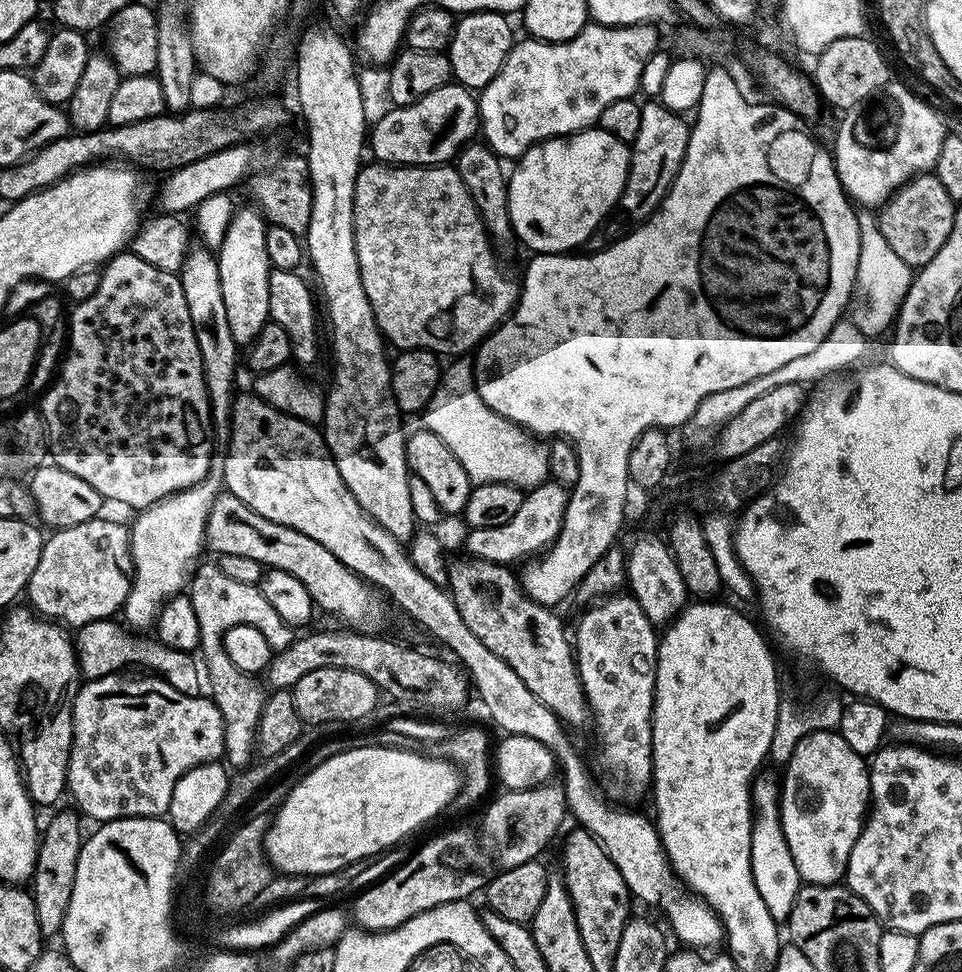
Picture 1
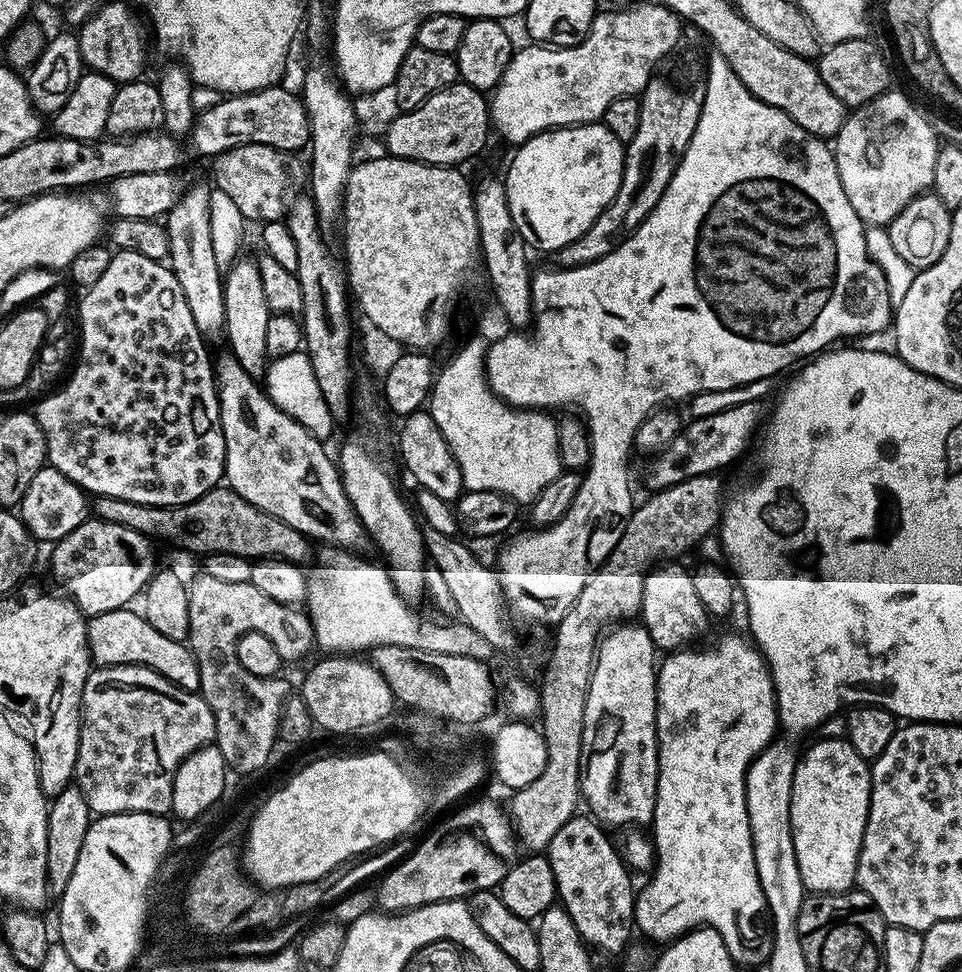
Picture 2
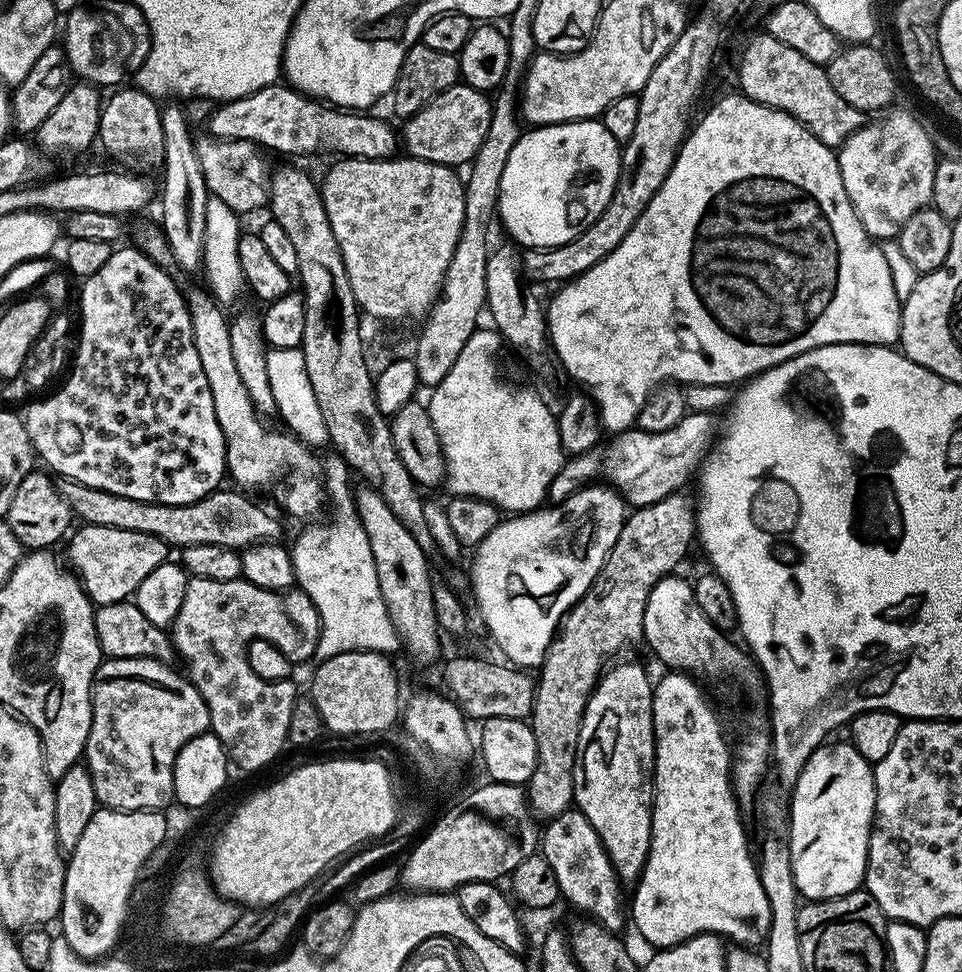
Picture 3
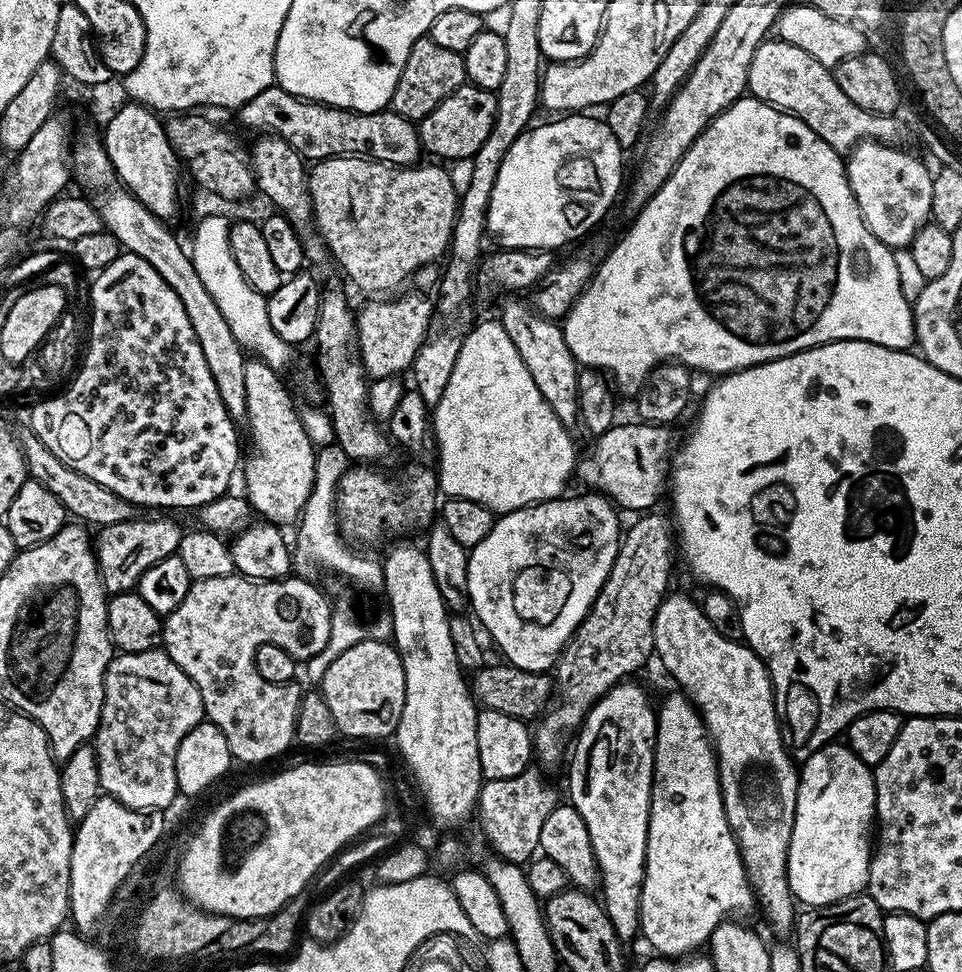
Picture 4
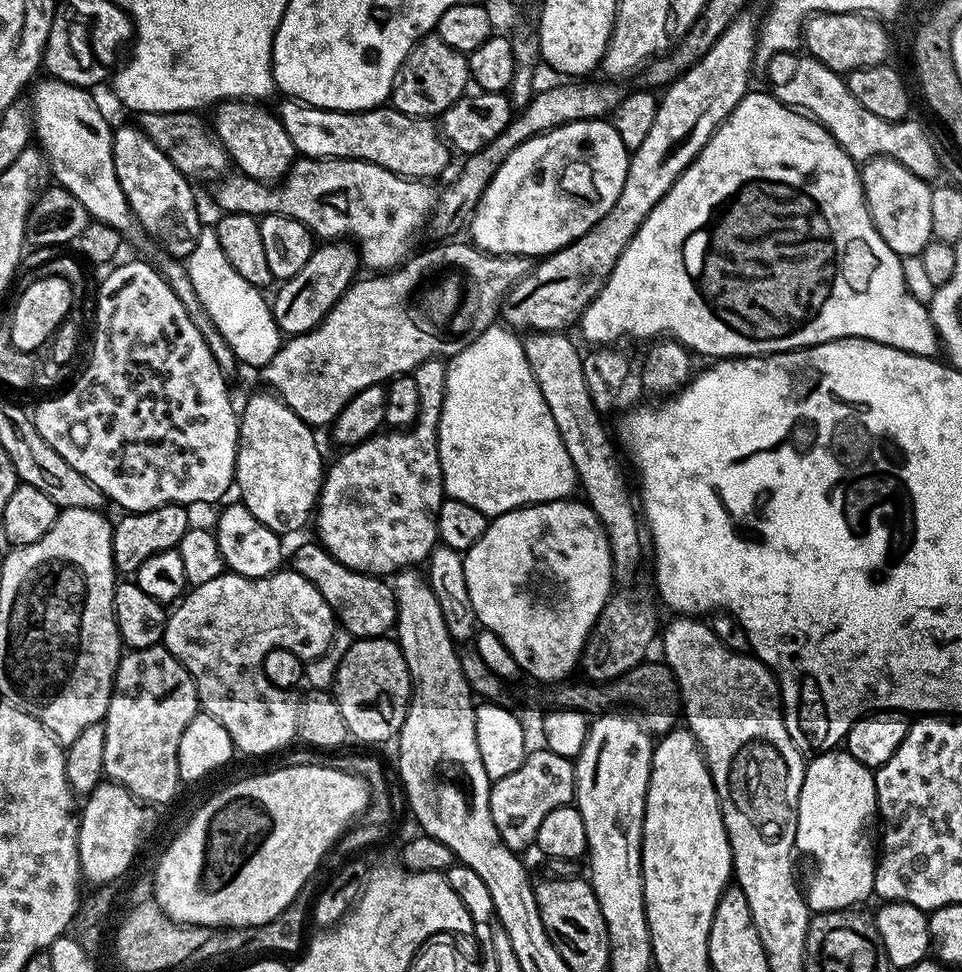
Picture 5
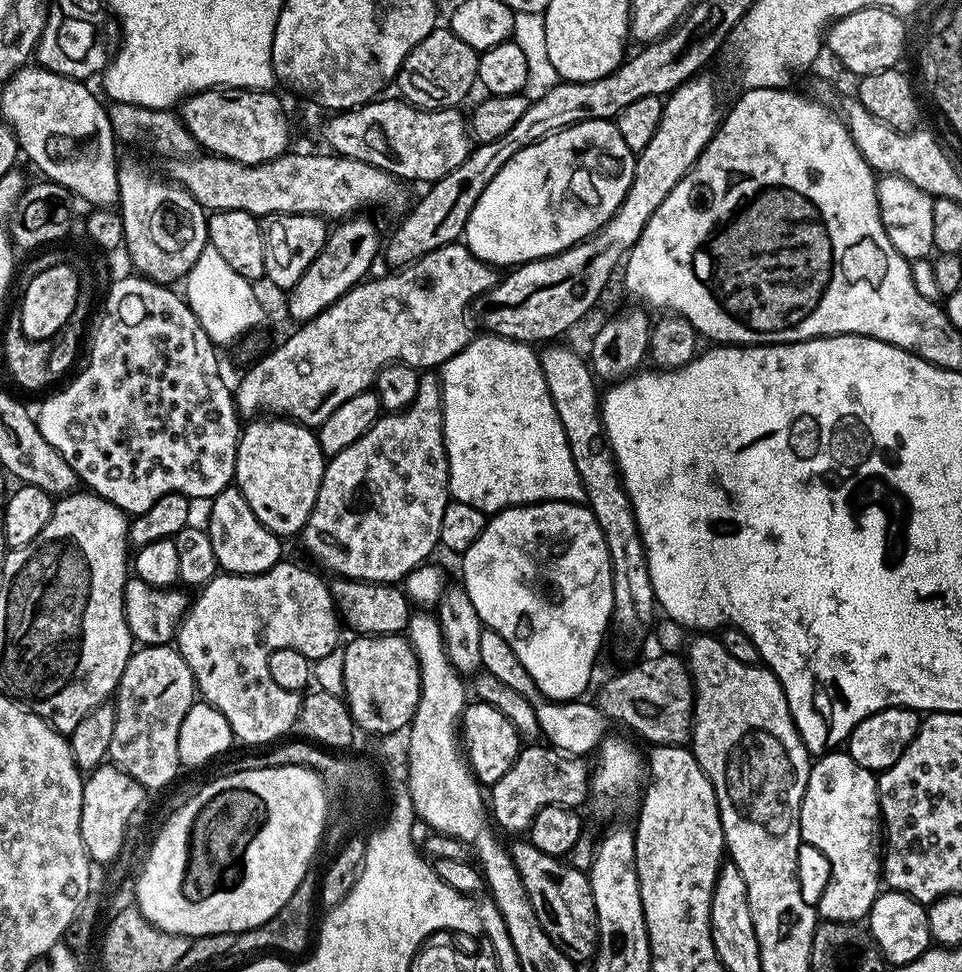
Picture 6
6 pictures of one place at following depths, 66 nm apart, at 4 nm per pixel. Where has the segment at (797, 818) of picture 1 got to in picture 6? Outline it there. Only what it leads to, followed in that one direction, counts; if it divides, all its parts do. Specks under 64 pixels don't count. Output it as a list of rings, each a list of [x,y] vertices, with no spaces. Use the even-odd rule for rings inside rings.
[[[844,750],[825,752],[808,769],[808,781],[806,782],[806,790],[802,798],[802,806],[800,807],[800,839],[807,847],[809,844],[810,847],[817,848],[828,859],[828,868],[832,871],[828,876],[828,885],[825,886],[824,893],[820,896],[820,904],[818,903],[818,916],[821,921],[827,922],[833,920],[834,922],[842,922],[843,924],[855,924],[863,921],[874,906],[876,897],[882,891],[882,817],[880,814],[880,799],[878,798],[878,790],[876,789],[877,779],[877,773],[858,766],[858,762],[854,762],[854,758],[850,758],[847,751]]]

